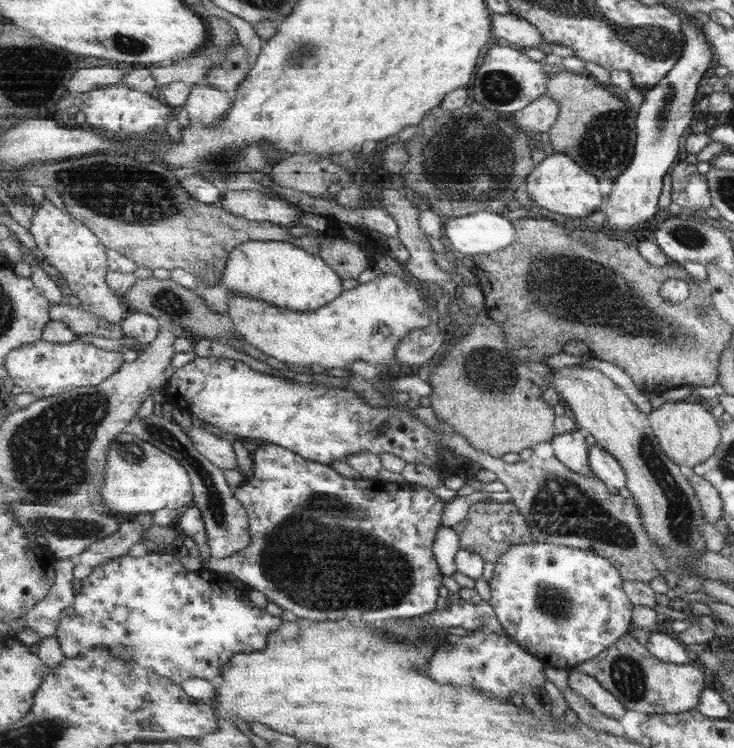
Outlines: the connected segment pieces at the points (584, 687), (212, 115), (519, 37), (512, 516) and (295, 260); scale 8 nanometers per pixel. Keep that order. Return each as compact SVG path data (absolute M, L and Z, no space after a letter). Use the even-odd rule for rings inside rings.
M577 668L571 669L568 686L582 695L602 714L606 714L616 720L621 720L627 714L628 707L593 675Z
M196 84L192 88L185 109L191 121L214 125L226 115L233 103L233 95L229 92L211 84Z
M492 14L492 33L496 39L503 38L511 45L542 48L545 50L543 33L532 22L511 14Z
M494 500L481 501L481 512L475 512L456 524L454 529L460 536L461 547L464 550L479 554L486 562L499 562L501 556L512 549L513 545L535 542L528 519L518 509L512 500L501 503Z
M257 240L240 244L230 254L222 282L229 293L241 293L297 312L323 309L345 292L343 279L323 258L309 254L288 241Z

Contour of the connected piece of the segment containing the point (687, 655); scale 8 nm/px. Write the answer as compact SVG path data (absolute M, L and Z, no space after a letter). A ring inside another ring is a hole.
M653 632L645 645L652 651L653 656L660 658L663 662L685 665L695 661L692 648L678 638L673 638L673 635Z

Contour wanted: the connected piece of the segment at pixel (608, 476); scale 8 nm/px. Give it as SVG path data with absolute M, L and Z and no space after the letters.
M597 444L589 447L589 462L592 472L609 487L625 488L628 475L624 466L604 447Z

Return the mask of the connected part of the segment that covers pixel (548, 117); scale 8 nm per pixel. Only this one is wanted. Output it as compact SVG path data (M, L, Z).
M547 94L541 96L535 102L532 102L529 106L526 106L523 110L510 114L511 119L515 123L515 126L519 126L523 132L527 132L529 136L539 136L542 132L549 132L551 127L556 123L560 113L560 104Z

